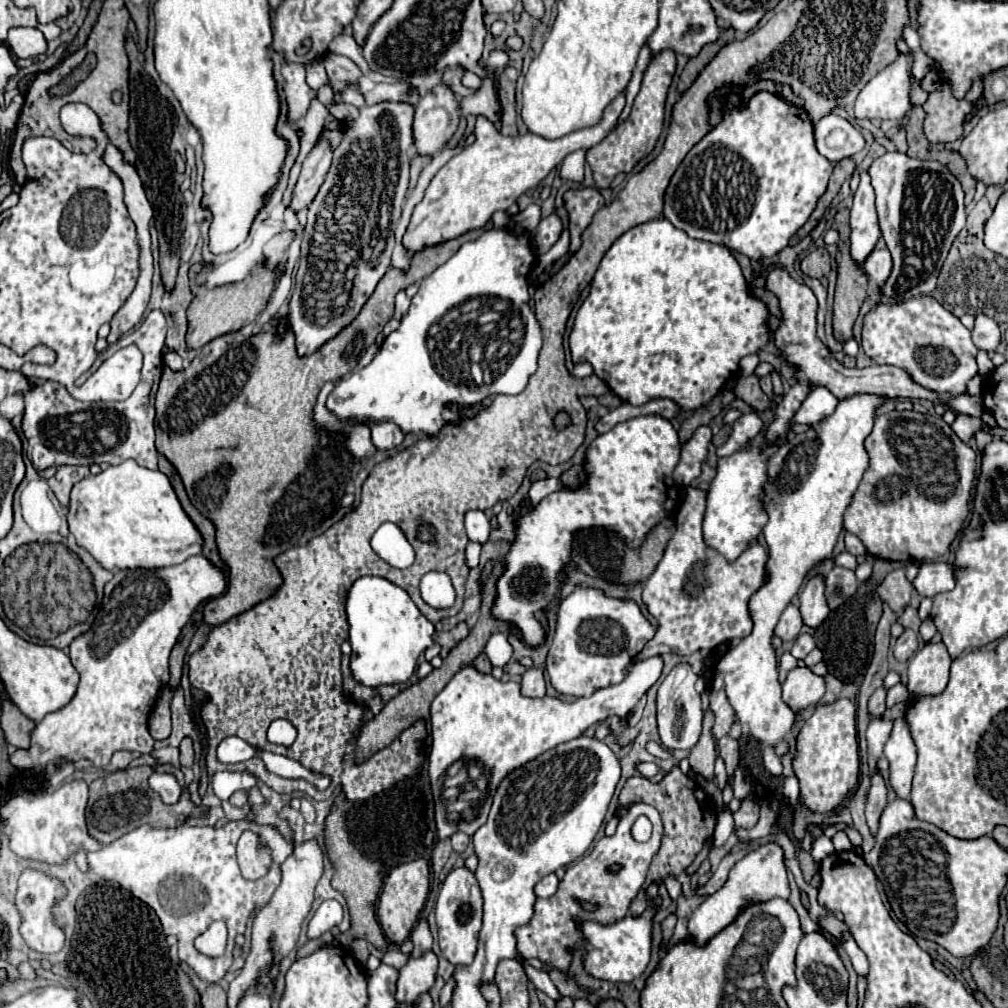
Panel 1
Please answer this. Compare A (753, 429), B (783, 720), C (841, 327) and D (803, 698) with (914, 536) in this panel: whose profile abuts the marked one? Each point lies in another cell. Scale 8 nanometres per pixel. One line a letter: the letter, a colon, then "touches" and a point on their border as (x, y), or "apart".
A: apart
B: touches (863, 473)
C: apart
D: apart

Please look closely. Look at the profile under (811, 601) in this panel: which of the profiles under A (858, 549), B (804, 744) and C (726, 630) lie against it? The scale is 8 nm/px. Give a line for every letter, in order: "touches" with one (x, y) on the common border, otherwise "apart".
A: apart
B: apart
C: apart

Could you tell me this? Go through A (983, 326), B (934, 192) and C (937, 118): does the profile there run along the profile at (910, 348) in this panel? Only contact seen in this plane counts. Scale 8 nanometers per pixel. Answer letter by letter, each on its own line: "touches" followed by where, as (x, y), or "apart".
A: touches (972, 340)
B: touches (911, 297)
C: apart

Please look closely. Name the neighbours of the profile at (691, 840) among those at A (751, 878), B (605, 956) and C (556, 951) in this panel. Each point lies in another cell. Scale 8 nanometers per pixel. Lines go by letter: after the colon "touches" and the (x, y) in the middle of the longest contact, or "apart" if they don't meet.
A: apart
B: touches (641, 912)
C: touches (658, 848)

